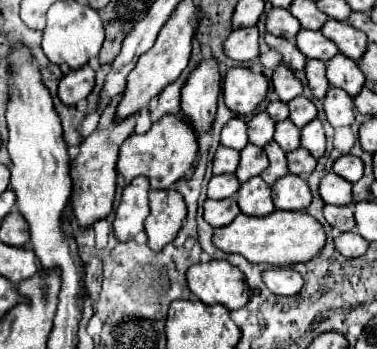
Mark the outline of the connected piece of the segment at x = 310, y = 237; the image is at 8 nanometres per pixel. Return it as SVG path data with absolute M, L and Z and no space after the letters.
M273 211L265 217L249 217L241 213L231 225L215 229L213 243L225 253L243 255L251 263L285 267L313 259L325 245L325 231L321 223L305 211Z

